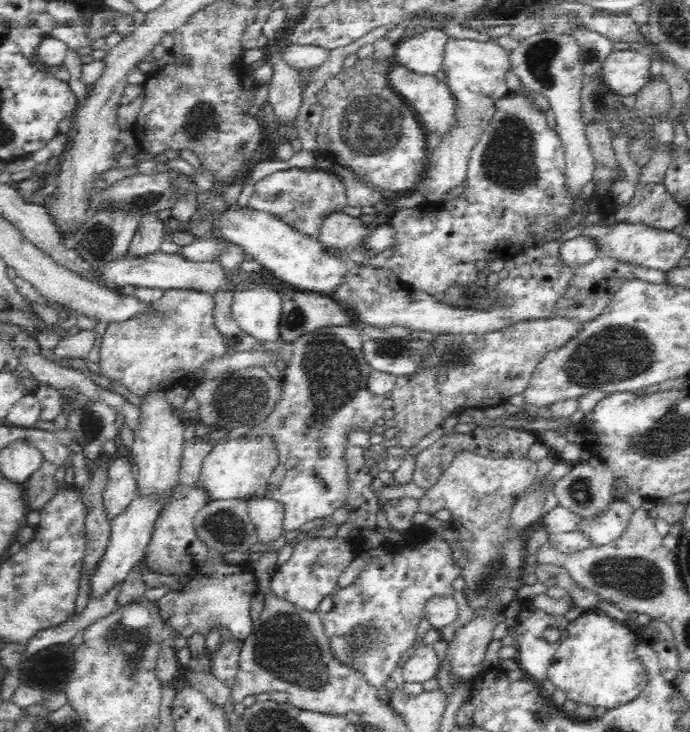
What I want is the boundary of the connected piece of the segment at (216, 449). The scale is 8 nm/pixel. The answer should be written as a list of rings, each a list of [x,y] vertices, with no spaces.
[[[274,433],[242,434],[236,438],[218,440],[200,460],[198,481],[210,491],[212,499],[244,499],[266,487],[279,464],[279,440]]]

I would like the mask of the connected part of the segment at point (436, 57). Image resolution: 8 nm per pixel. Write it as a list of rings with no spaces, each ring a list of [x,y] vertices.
[[[436,30],[415,32],[395,45],[394,64],[402,65],[418,77],[434,77],[443,67],[442,46],[446,35]]]

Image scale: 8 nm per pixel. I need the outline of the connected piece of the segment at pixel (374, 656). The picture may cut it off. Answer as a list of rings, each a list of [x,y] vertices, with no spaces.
[[[411,523],[402,532],[391,530],[384,540],[367,554],[367,560],[352,584],[338,587],[331,595],[333,604],[329,612],[320,615],[322,634],[327,638],[333,660],[360,676],[368,688],[377,690],[390,680],[390,674],[402,655],[415,642],[418,623],[424,618],[425,602],[436,595],[452,595],[450,580],[457,575],[456,568],[448,560],[448,543],[440,534],[430,534],[428,526]]]

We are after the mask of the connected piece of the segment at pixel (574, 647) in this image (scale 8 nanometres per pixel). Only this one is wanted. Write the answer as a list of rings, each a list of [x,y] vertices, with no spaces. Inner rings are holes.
[[[589,608],[568,622],[547,670],[553,684],[578,704],[612,708],[630,702],[644,688],[645,668],[636,658],[640,638],[635,631],[600,608]]]

